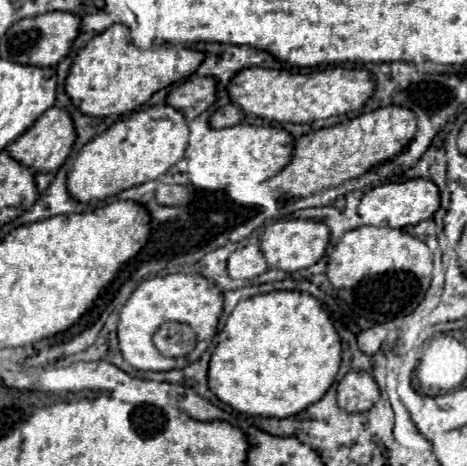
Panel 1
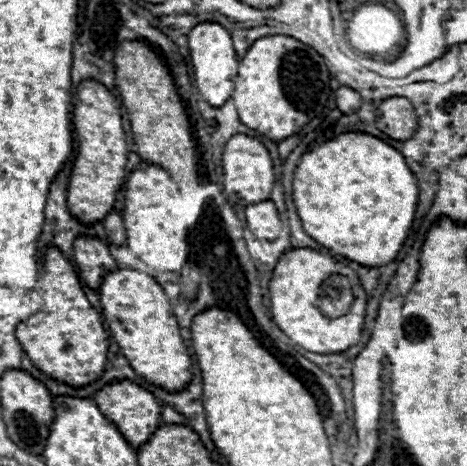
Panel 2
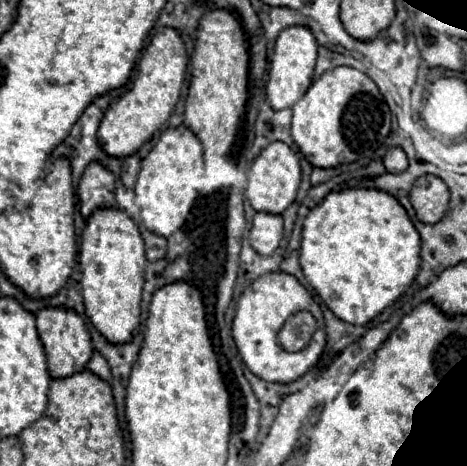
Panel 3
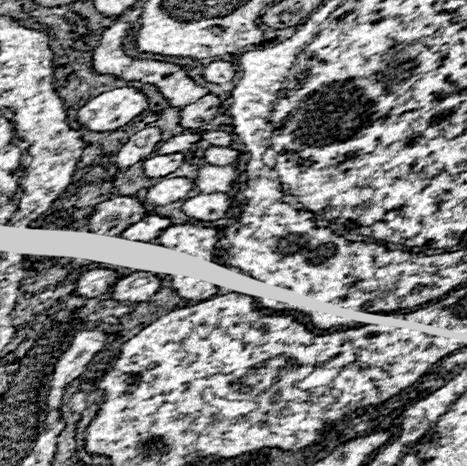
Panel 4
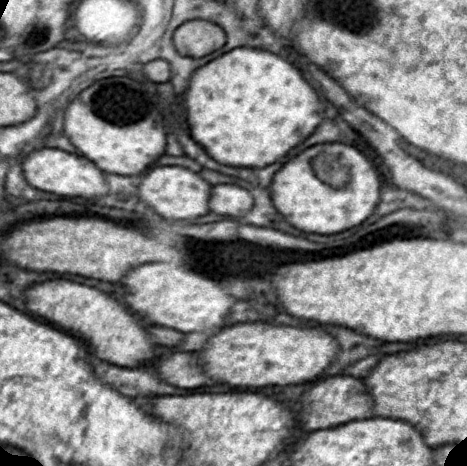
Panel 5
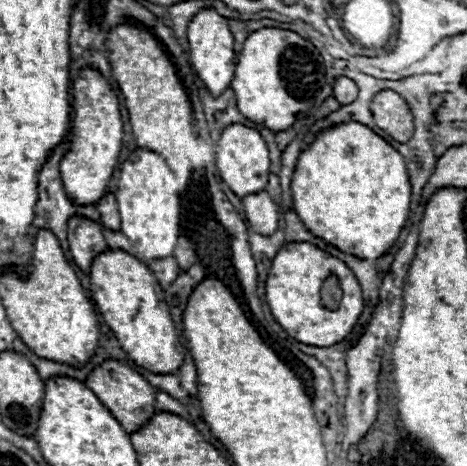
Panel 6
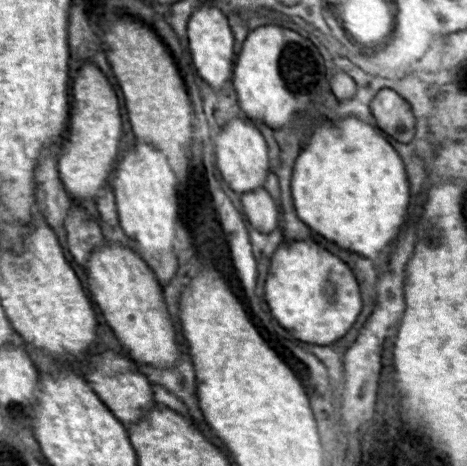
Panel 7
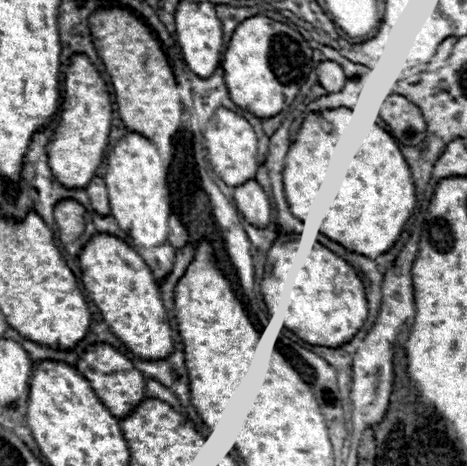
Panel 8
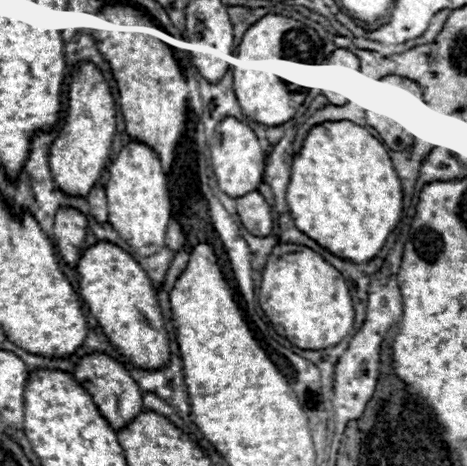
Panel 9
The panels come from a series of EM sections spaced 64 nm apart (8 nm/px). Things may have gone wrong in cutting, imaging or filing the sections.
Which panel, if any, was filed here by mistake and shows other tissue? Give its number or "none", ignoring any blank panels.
4

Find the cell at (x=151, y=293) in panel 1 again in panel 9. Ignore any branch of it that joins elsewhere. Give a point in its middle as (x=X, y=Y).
(x=306, y=298)

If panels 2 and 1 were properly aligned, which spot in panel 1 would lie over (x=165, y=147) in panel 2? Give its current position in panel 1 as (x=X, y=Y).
(x=315, y=160)

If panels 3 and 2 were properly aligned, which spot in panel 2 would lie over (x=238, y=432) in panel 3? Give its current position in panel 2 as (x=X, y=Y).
(x=325, y=410)

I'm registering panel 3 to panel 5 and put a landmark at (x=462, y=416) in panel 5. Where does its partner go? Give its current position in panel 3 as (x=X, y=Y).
(x=51, y=462)

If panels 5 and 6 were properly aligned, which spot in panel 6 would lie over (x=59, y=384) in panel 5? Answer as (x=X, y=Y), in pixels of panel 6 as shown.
(x=21, y=143)

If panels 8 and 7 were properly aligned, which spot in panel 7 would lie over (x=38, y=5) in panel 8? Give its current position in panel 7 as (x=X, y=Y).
(x=46, y=9)

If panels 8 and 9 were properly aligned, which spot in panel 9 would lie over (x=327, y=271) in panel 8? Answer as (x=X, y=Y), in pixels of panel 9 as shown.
(x=318, y=279)

